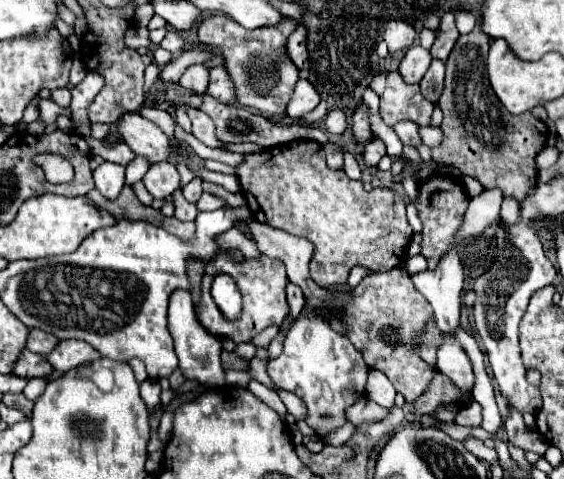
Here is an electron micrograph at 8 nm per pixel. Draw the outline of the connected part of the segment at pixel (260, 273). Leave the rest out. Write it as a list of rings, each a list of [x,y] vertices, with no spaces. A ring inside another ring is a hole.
[[[217,257],[215,261],[211,261],[209,267],[205,267],[205,275],[201,281],[201,299],[195,305],[195,313],[199,323],[215,337],[227,337],[233,339],[237,345],[239,343],[247,343],[251,341],[255,335],[259,335],[265,327],[269,325],[281,325],[283,319],[287,317],[287,299],[285,299],[285,285],[287,285],[287,273],[283,269],[281,261],[271,261],[269,257],[261,257],[259,261],[255,259],[247,259],[243,261],[245,265],[233,265],[233,261],[229,257]],[[219,273],[227,273],[229,277],[233,277],[233,281],[237,283],[241,297],[243,297],[243,309],[241,309],[241,321],[229,321],[223,317],[223,313],[219,311],[219,307],[215,305],[213,297],[211,297],[211,283]]]

